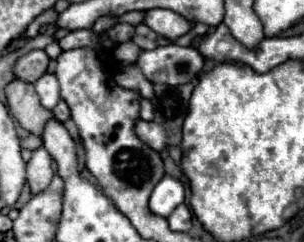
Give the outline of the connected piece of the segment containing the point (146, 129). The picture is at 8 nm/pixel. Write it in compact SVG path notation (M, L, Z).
M139 119L135 125L135 133L143 143L147 143L157 153L163 153L167 149L167 133L159 123L155 123L155 121L147 123L147 121Z

